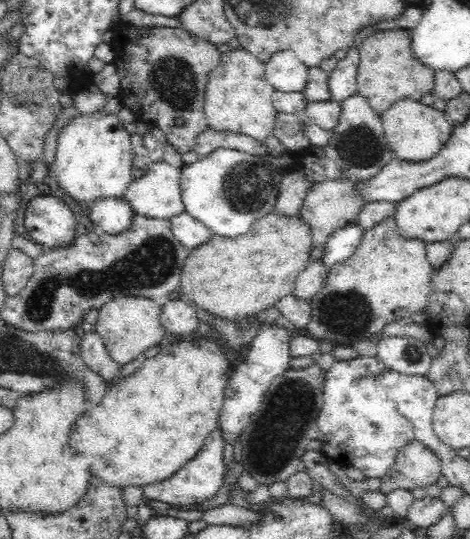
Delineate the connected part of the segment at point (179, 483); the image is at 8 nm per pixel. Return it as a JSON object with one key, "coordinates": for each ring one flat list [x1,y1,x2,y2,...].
{"coordinates":[[219,428,214,429,194,459,179,467,170,477,142,486,144,500,161,501,174,508,186,508,210,500,223,485,223,475,226,471,224,443]]}

